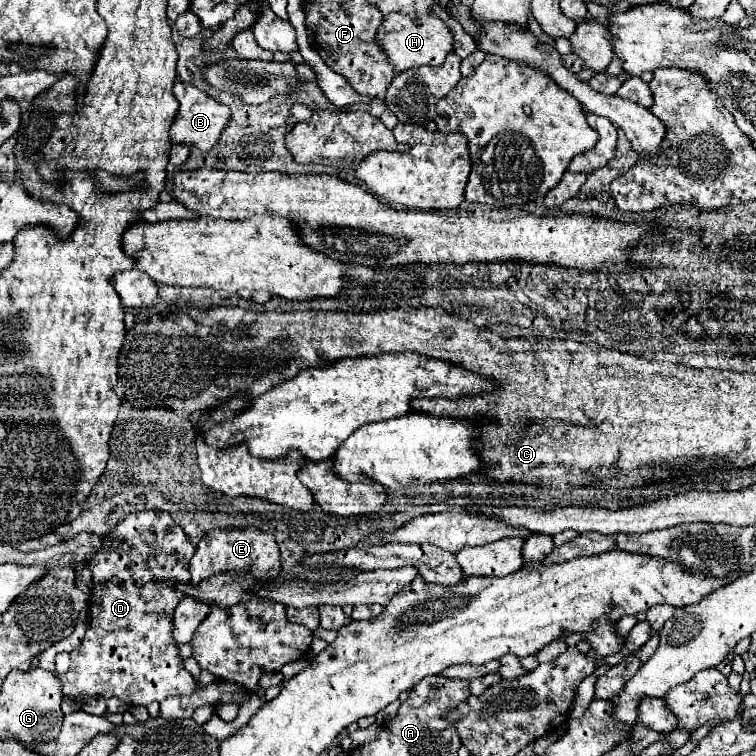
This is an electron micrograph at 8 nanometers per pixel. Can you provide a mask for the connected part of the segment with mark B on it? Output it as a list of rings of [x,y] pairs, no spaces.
[[[175,82],[173,86],[173,94],[179,100],[179,112],[171,124],[171,142],[175,144],[191,144],[197,146],[199,150],[207,152],[213,148],[213,144],[219,140],[221,132],[225,130],[227,122],[231,120],[231,110],[225,104],[219,104],[217,100],[213,100],[211,96],[207,96],[203,90],[185,84],[185,82]]]

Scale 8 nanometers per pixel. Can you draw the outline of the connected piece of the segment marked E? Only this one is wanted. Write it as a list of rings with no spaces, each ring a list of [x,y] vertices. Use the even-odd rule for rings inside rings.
[[[255,526],[245,528],[217,528],[207,532],[197,544],[197,550],[189,562],[191,582],[197,584],[213,574],[237,570],[237,572],[253,572],[253,576],[277,576],[281,572],[281,560],[279,560],[279,548],[273,538],[273,534],[263,532]]]

